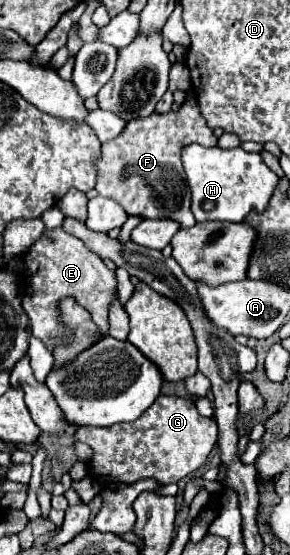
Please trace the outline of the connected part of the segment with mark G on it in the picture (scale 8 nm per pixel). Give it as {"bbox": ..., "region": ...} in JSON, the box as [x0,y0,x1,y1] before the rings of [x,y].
{"bbox":[73,395,217,485],"region":[[[159,395],[137,421],[115,427],[77,427],[73,439],[93,449],[89,476],[100,485],[108,479],[115,483],[135,483],[145,477],[167,485],[177,483],[205,463],[217,443],[217,423],[201,417],[191,399]]]}

